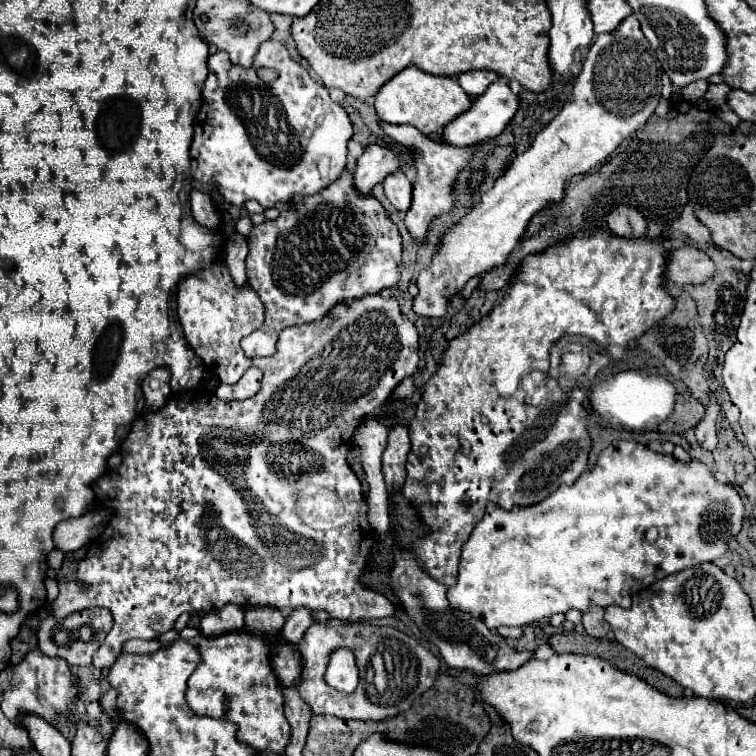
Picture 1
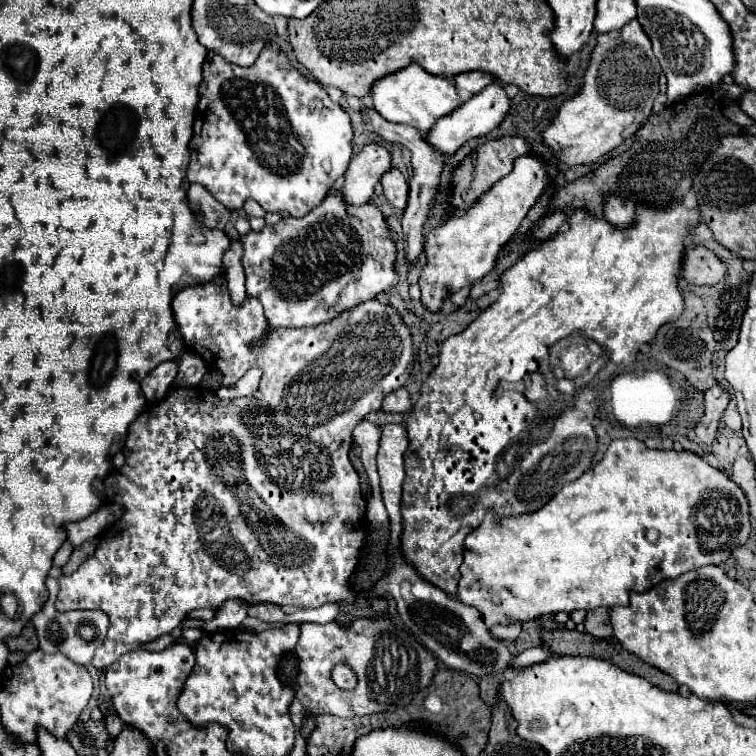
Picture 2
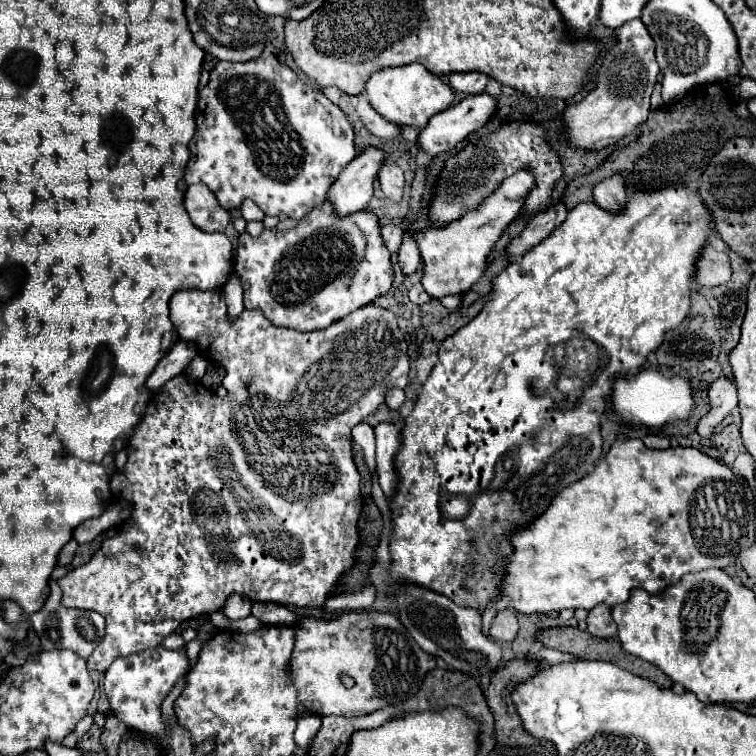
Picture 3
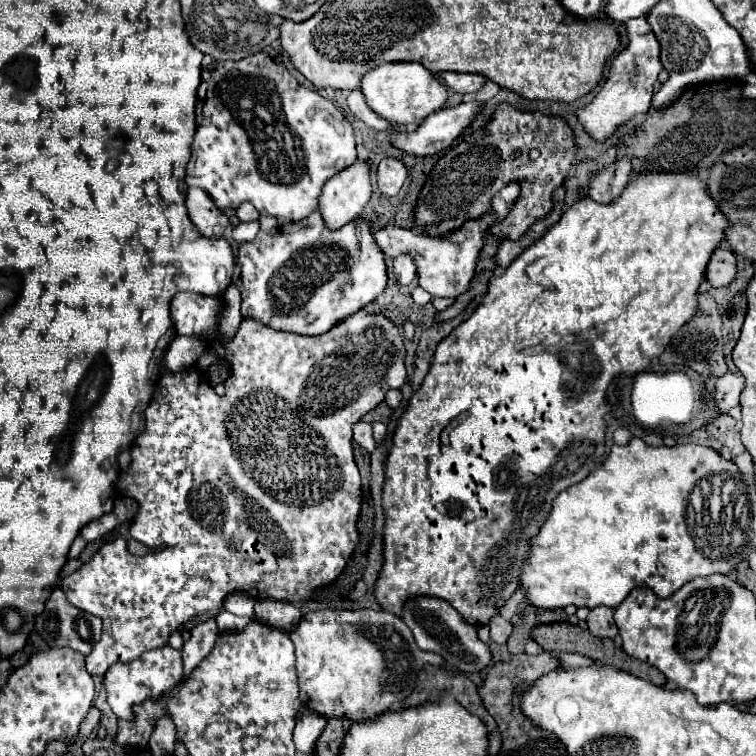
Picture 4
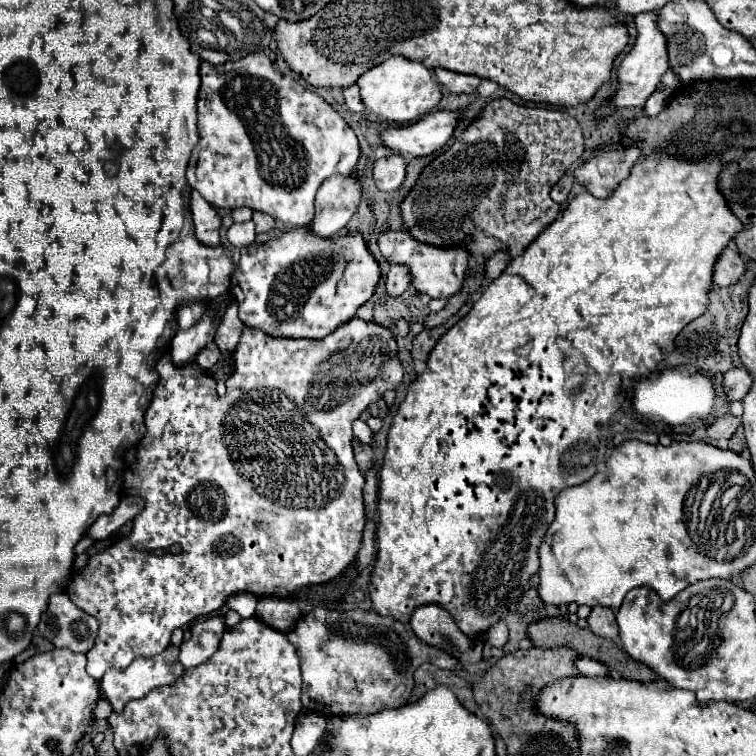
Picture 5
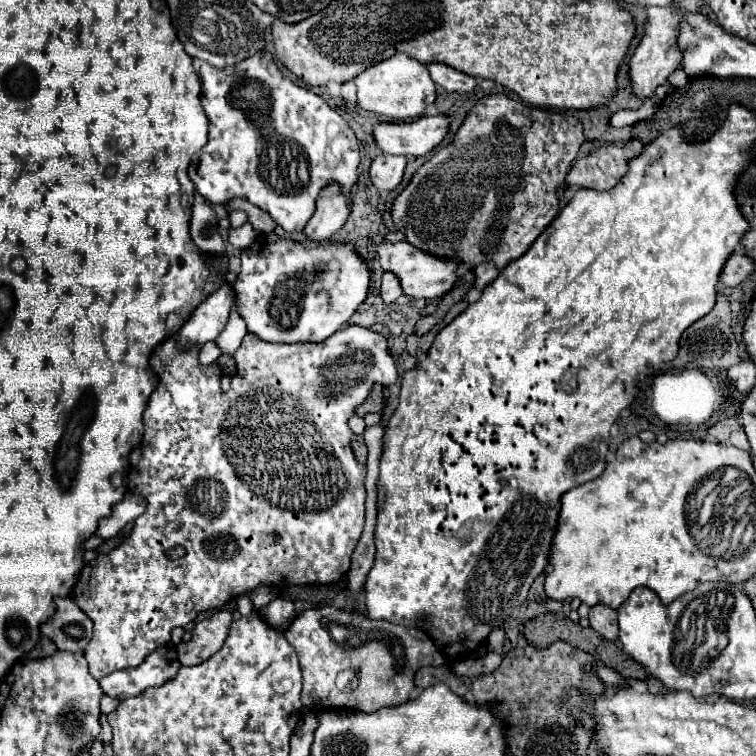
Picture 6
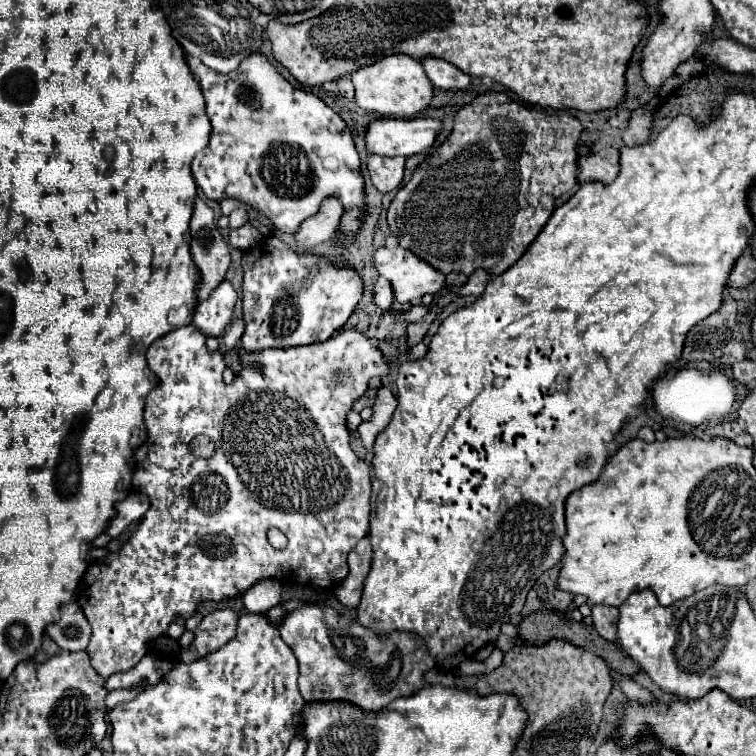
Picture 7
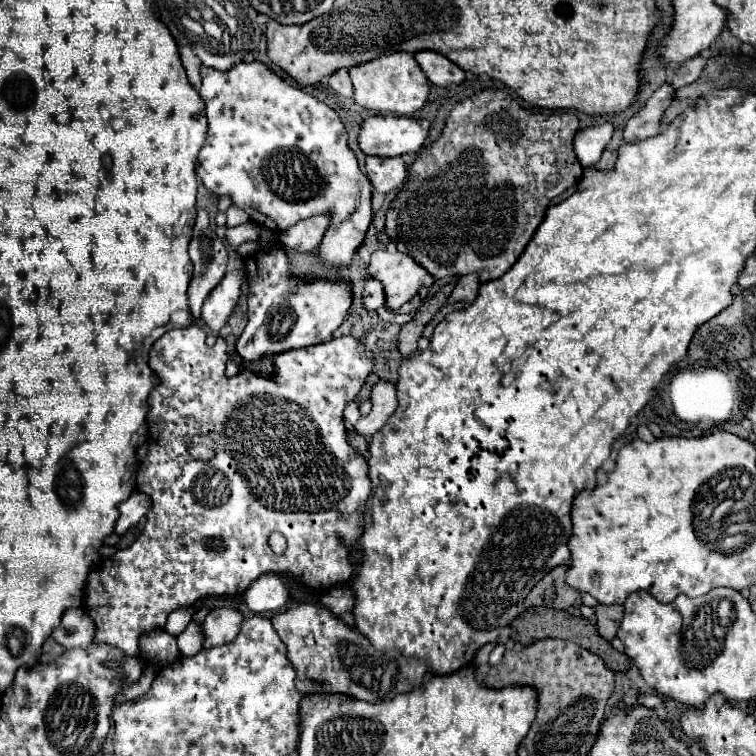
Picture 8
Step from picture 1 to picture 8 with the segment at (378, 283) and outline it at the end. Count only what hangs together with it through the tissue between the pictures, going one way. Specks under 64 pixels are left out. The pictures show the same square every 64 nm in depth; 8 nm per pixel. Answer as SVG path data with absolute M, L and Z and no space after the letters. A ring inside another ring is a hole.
M272 246L250 256L246 260L246 272L250 284L248 324L236 344L238 354L246 362L330 340L352 304L350 286L330 284L326 280L298 284L290 278L286 250L282 246Z

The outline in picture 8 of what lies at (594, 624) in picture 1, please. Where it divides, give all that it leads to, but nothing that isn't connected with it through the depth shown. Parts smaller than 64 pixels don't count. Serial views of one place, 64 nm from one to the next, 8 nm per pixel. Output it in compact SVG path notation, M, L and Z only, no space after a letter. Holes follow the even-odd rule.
M600 604L596 608L596 616L598 616L598 632L604 640L612 640L620 628L620 622L622 622L622 616L624 616L624 606L620 604L612 604L612 606L604 606Z

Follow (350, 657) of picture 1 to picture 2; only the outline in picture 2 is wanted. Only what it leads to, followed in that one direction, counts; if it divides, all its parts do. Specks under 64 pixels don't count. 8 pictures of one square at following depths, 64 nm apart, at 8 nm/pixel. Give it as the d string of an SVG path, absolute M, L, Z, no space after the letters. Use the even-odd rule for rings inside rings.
M336 666L332 672L332 680L342 688L342 690L352 690L356 686L356 676L354 672L350 672L348 666Z

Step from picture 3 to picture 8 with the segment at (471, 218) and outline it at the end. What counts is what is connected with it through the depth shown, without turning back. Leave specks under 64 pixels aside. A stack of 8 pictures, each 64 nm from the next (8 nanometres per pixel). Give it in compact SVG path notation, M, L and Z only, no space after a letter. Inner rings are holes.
M374 252L372 262L368 266L368 274L382 282L388 310L398 310L404 302L412 300L418 288L430 288L434 284L434 278L402 252Z

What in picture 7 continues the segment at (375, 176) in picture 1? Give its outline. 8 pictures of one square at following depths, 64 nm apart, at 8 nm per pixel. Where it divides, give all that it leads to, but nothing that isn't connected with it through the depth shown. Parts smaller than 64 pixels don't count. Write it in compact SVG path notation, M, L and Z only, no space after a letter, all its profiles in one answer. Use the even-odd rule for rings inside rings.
M328 198L328 202L322 204L320 212L304 220L304 224L292 234L294 242L300 248L312 248L316 244L330 240L338 228L342 212L344 212L342 204L336 198Z

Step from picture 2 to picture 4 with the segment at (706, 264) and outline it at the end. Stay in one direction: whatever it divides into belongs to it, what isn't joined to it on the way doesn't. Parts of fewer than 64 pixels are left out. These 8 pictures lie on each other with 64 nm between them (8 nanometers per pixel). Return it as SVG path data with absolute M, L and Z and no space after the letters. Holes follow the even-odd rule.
M718 248L714 256L708 262L706 268L706 280L710 286L728 286L734 280L734 274L738 272L736 254L730 248Z

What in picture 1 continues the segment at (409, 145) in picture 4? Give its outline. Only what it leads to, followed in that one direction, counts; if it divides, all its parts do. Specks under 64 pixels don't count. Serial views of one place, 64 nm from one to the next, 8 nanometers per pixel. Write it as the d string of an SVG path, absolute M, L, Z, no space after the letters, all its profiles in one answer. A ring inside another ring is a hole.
M498 78L494 84L490 84L490 88L482 96L474 98L474 104L470 104L470 108L466 112L462 112L462 116L458 116L458 120L452 120L446 128L442 128L440 140L444 144L450 142L458 148L464 148L464 146L472 146L476 142L482 142L484 138L494 138L512 120L516 110L518 110L518 96L514 96L510 92L508 80Z

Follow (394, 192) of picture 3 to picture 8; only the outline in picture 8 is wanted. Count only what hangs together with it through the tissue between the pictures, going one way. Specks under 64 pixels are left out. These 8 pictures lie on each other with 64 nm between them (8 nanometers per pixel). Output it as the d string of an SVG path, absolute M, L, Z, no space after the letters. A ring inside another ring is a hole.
M366 156L366 174L372 186L386 194L390 190L402 188L406 180L406 164L402 158L382 158L382 156Z

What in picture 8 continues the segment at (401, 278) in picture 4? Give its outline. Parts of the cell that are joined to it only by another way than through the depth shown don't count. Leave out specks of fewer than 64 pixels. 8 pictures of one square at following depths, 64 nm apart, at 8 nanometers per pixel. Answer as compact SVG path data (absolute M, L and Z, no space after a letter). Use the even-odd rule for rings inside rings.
M374 278L364 280L362 306L364 306L364 310L376 310L376 308L384 306L384 292L382 292L382 284L378 280L374 280Z

